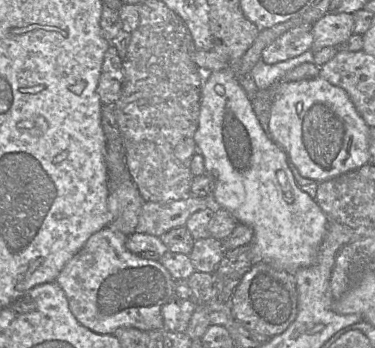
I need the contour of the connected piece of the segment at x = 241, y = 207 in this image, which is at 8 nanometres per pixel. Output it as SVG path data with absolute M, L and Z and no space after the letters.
M233 69L207 72L202 82L198 128L194 140L205 162L206 173L214 180L211 199L216 207L228 210L239 223L250 226L254 237L250 244L257 261L268 263L292 274L315 264L319 247L327 231L328 216L315 199L297 185L289 167L289 158L263 130L248 95Z

